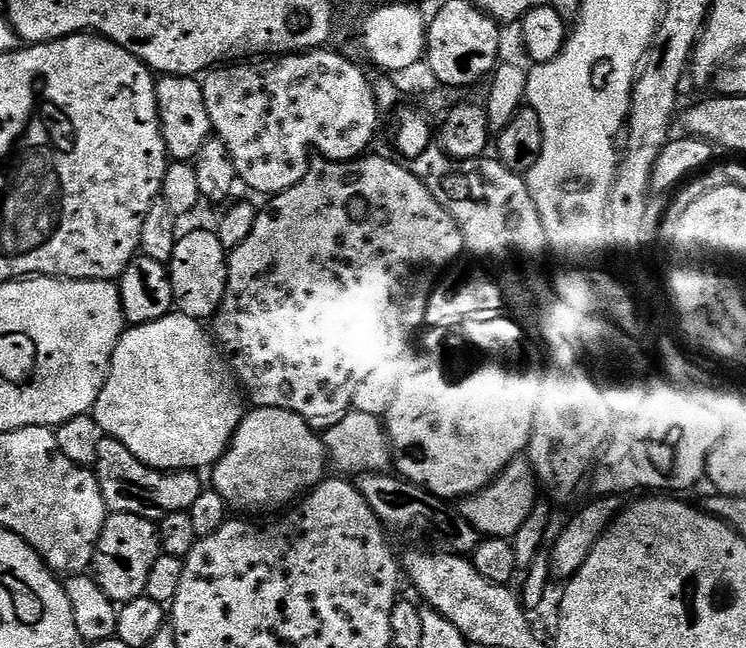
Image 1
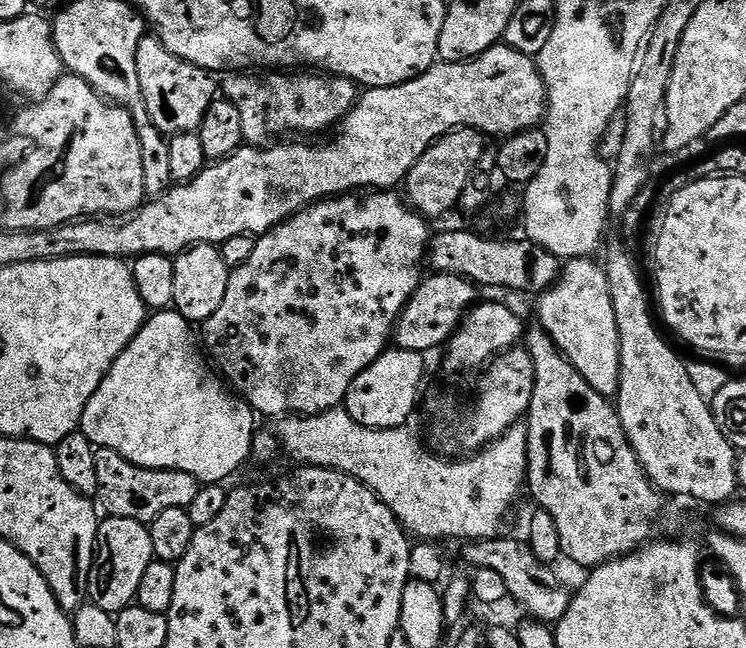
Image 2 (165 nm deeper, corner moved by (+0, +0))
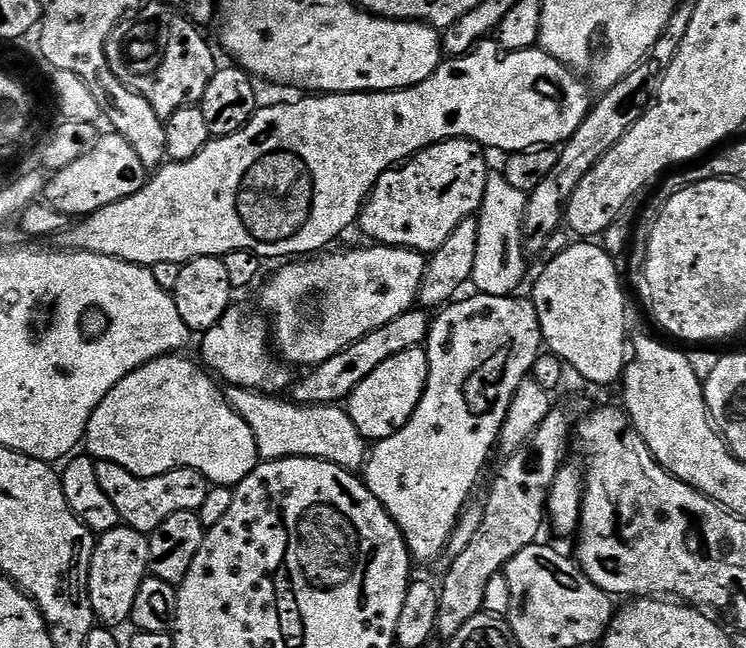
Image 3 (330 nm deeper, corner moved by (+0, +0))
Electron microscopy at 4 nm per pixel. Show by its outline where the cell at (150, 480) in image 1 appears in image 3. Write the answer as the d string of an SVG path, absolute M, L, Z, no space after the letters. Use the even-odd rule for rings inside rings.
M109 460L96 461L98 486L102 486L102 494L114 502L114 510L118 510L121 521L127 527L145 534L151 534L170 518L170 514L179 512L199 513L202 502L206 502L209 482L198 470L175 468L166 474L157 476L132 476L122 466Z

